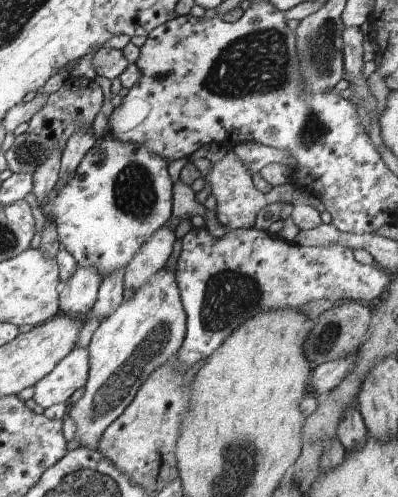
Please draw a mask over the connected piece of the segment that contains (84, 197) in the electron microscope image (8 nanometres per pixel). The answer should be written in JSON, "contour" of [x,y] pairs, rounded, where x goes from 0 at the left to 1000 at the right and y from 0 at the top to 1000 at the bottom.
{"contour":[[[261,274],[219,304],[209,324],[193,332],[183,356],[163,372],[138,372],[101,421],[116,441],[133,441],[143,481],[183,513],[204,537],[239,537],[256,561],[274,557],[324,533],[349,497],[374,485],[430,437],[435,364],[425,354],[420,324],[379,308],[359,292],[309,288]]]}

